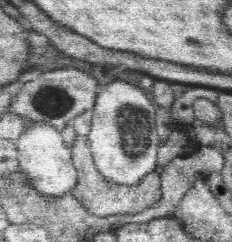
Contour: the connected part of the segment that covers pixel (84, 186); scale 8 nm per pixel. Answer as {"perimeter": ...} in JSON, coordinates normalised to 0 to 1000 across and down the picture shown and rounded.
{"perimeter":[[[328,554],[302,628],[310,632],[310,669],[332,702],[332,764],[315,773],[302,802],[328,814],[353,851],[405,893],[461,897],[517,880],[599,880],[612,864],[634,864],[685,831],[694,740],[677,707],[625,723],[591,764],[509,764],[453,744],[453,731],[418,702],[375,562]]]}

